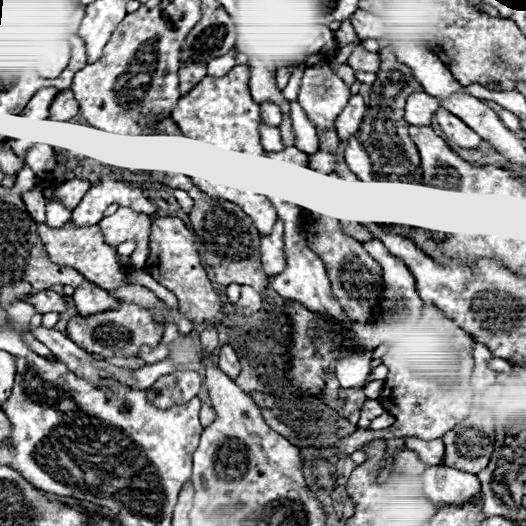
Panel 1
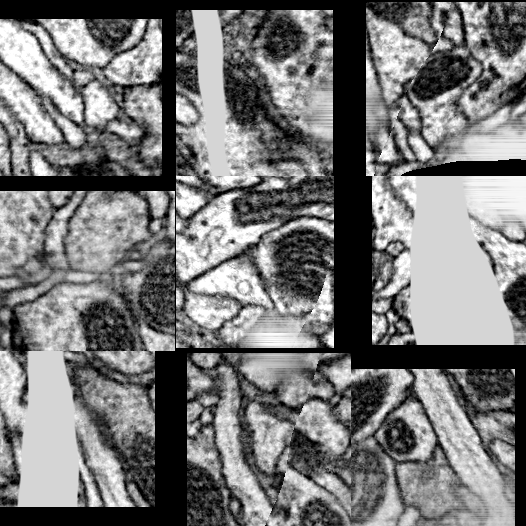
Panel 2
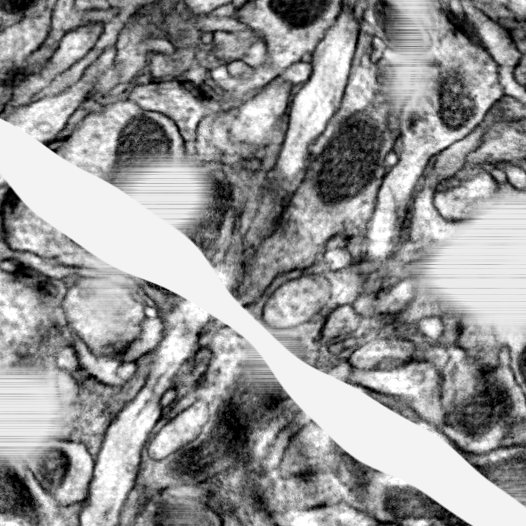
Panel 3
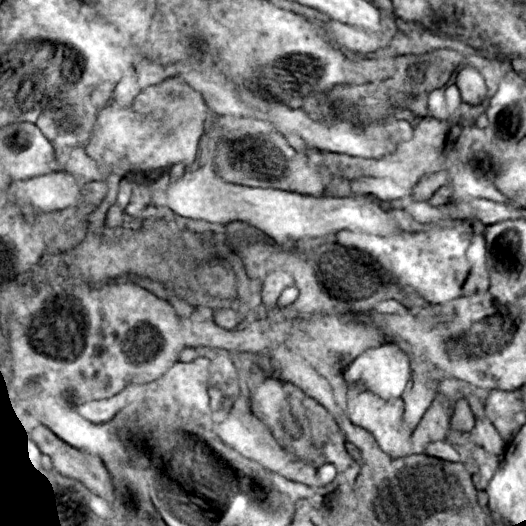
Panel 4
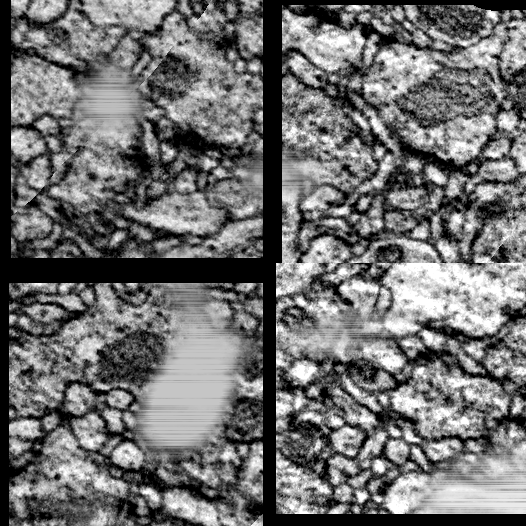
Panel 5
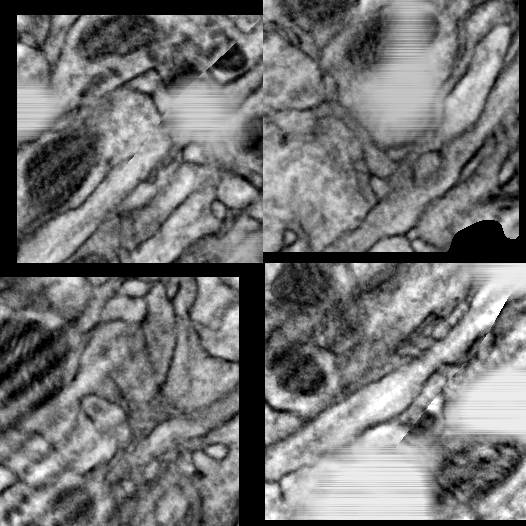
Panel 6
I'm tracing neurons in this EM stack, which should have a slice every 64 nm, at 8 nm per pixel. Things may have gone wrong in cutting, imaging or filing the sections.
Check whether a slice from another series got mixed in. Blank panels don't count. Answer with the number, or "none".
5

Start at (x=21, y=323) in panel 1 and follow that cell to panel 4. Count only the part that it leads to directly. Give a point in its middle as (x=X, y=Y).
(x=343, y=482)

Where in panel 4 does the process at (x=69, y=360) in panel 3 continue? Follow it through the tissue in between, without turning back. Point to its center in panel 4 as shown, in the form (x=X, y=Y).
(x=126, y=88)

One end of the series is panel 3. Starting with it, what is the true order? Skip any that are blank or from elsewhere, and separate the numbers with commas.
3, 2, 6, 4, 1

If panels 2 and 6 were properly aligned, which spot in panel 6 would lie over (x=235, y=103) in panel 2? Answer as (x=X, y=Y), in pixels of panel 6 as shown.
(x=376, y=302)

